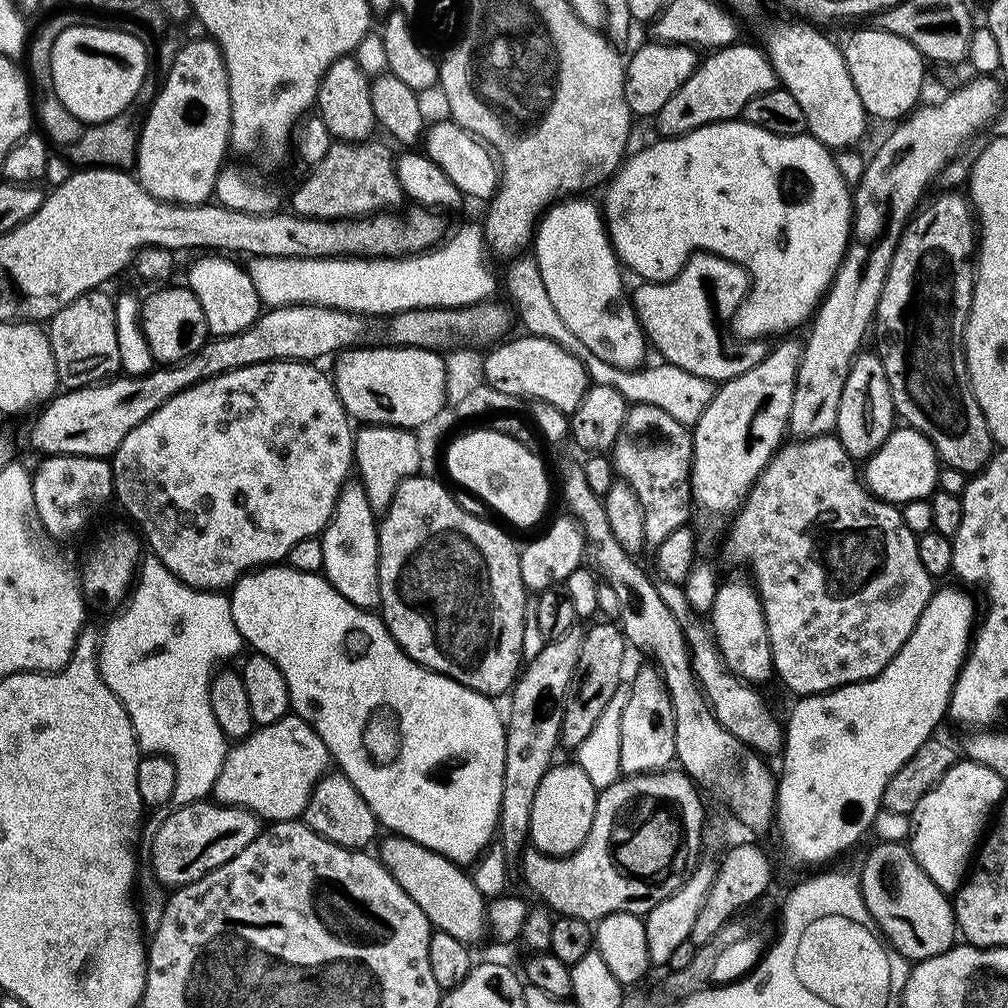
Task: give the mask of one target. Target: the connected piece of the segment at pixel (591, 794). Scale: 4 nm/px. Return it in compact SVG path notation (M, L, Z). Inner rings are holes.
M553 763L542 778L542 782L538 782L538 794L534 794L534 810L530 810L530 830L528 831L531 847L546 856L569 856L571 852L577 852L582 842L586 842L586 834L590 834L597 795L598 789L590 782L590 778L586 778L586 770L582 770L579 764Z

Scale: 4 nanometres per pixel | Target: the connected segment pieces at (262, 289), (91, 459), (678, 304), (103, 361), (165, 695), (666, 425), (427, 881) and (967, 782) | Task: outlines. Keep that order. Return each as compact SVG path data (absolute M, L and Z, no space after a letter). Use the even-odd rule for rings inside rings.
M479 223L464 224L456 233L449 235L447 239L429 248L426 252L418 252L410 256L393 256L391 258L321 258L318 256L254 256L247 261L246 267L250 274L250 282L254 282L254 290L258 292L258 298L265 309L285 308L291 304L317 304L323 308L337 308L343 312L353 312L365 318L371 316L381 316L387 318L396 316L399 312L406 310L418 310L419 308L471 308L473 304L483 304L491 301L498 288L498 276L492 273L492 268L488 265L489 249L484 242L484 230Z
M44 456L32 472L34 516L56 540L72 540L92 524L92 519L113 499L112 466L98 456Z
M697 250L676 276L661 284L637 285L630 292L632 309L651 347L653 344L660 351L661 361L713 382L738 378L764 361L763 339L745 340L732 330L732 318L750 291L748 272L740 264Z
M93 290L74 298L70 306L58 310L47 325L48 341L54 354L56 379L65 389L85 388L91 384L101 383L115 377L120 372L120 359L118 358L118 330L114 330L115 299L107 296L104 290Z
M148 554L141 559L138 565L136 579L134 581L134 587L131 589L126 603L119 609L119 611L120 610L121 612L118 613L117 616L105 626L105 628L102 628L102 635L100 637L100 654L98 657L102 682L106 682L106 686L110 686L110 690L118 698L118 702L122 702L126 714L130 714L130 722L134 726L136 743L140 745L141 749L148 754L168 756L170 762L174 762L174 770L178 774L178 778L174 782L174 798L172 799L171 807L181 808L187 804L194 803L195 800L205 799L205 797L207 797L212 791L214 782L218 778L218 770L222 770L224 756L229 750L229 745L224 739L224 735L218 726L218 722L214 722L214 710L210 710L210 694L208 693L208 687L210 686L210 682L212 681L213 675L217 671L218 666L228 662L228 659L230 659L231 656L238 655L240 648L242 649L240 631L238 630L238 626L234 626L234 614L232 613L231 599L220 590L192 588L189 584L184 584L174 574L170 574L170 570L166 570L166 566L162 566L162 562L157 558L157 556Z
M649 404L631 405L610 458L616 468L617 477L627 482L638 495L645 519L647 545L652 548L659 547L674 530L688 522L694 504L691 489L693 444L689 427L675 421L660 407Z
M395 834L381 839L378 859L384 869L418 902L422 914L426 914L428 923L438 932L445 932L458 938L458 942L475 946L486 936L488 909L486 897L475 885L473 877L461 865L447 860L442 854L430 850L413 840ZM466 872L466 873L464 873Z
M960 758L948 767L946 774L942 774L942 778L929 792L922 794L918 806L910 813L910 847L912 857L918 866L922 866L922 870L926 870L926 874L930 874L930 882L934 882L938 890L952 894L964 883L970 861L981 843L982 833L1000 801L1005 799L1004 788L1006 781L994 774L990 766Z

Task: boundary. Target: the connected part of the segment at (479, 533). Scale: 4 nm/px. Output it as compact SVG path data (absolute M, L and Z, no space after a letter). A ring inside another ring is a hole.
M417 474L406 478L398 490L394 490L394 500L390 502L387 512L383 513L378 524L380 537L380 564L376 567L376 573L380 576L380 606L384 625L390 630L390 634L398 642L398 646L414 662L418 662L423 668L429 668L432 672L440 672L449 676L454 682L466 686L475 692L481 692L484 696L500 698L515 685L518 675L522 670L522 638L524 624L524 606L526 603L526 589L522 580L520 566L521 549L515 542L503 532L496 524L467 512L438 481L432 476Z

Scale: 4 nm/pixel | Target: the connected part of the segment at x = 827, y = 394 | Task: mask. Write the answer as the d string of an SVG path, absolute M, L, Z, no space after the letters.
M976 79L980 80L972 80L969 84L967 81L963 86L949 91L948 97L937 104L925 103L917 107L911 115L893 127L896 129L881 142L880 149L867 161L860 183L854 188L852 235L848 248L843 252L844 260L814 313L810 322L812 333L808 336L808 342L806 340L802 346L800 365L794 382L794 406L790 406L788 419L788 432L796 435L793 437L822 436L835 429L838 422L838 402L842 402L842 386L846 386L846 374L850 374L852 363L865 347L864 335L867 332L869 335L873 327L878 298L882 298L882 286L886 282L886 274L890 270L890 262L894 258L894 250L898 246L900 236L917 211L918 205L925 199L924 191L938 180L947 164L961 155L964 143L999 114L1000 103L1004 100L1003 90L992 81L995 79Z

